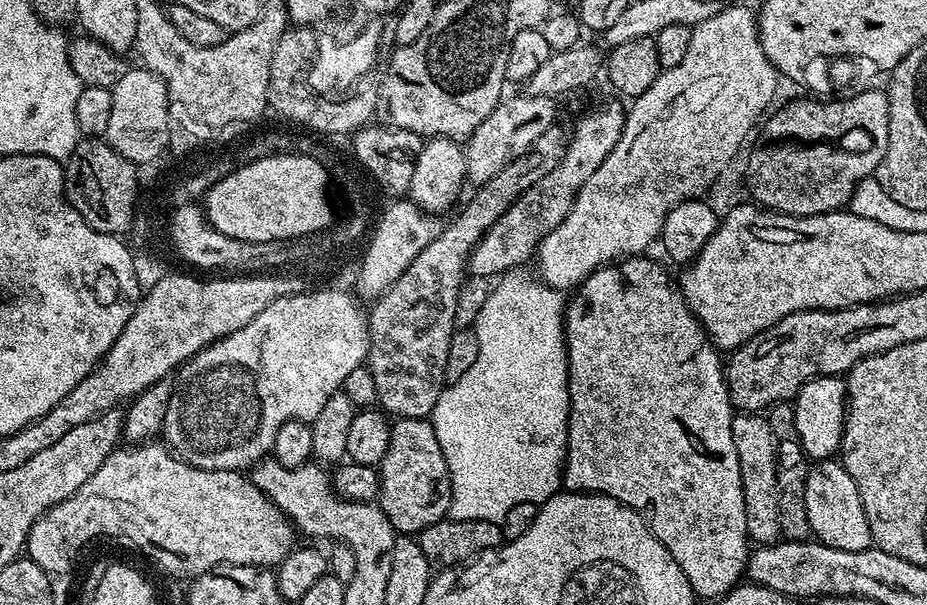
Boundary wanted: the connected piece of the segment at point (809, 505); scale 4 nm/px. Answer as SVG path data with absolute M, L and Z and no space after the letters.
M839 459L821 460L809 467L804 501L806 518L810 518L812 527L811 535L820 543L847 552L873 547L870 526L862 510L862 498L858 498L858 486L854 486L854 478L850 478Z

